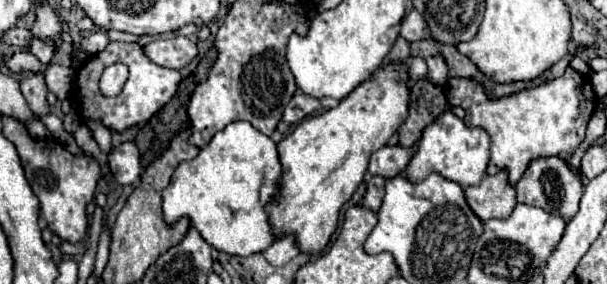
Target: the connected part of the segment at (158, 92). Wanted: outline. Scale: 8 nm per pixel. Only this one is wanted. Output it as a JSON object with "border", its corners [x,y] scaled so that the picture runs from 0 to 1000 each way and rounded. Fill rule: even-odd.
{"border":[[[180,148],[176,169],[147,211],[133,225],[127,246],[127,324],[120,338],[124,373],[130,380],[130,401],[137,430],[166,430],[173,451],[186,465],[203,465],[216,444],[239,437],[255,394],[262,394],[292,324],[292,303],[298,289],[298,261],[292,246],[265,239],[252,225],[236,183],[232,162],[222,148]],[[203,218],[213,232],[213,275],[203,303],[203,324],[189,345],[176,345],[163,324],[163,275],[176,225]]]}

